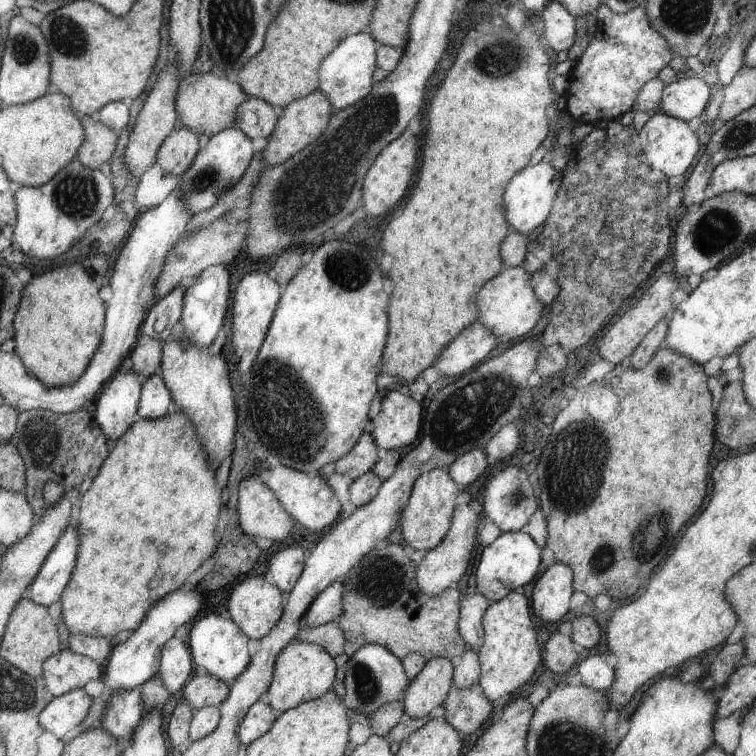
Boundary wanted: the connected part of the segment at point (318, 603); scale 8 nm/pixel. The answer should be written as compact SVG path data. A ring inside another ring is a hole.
M333 582L327 589L324 589L307 610L301 626L321 625L336 621L343 614L344 588L346 588L344 582Z

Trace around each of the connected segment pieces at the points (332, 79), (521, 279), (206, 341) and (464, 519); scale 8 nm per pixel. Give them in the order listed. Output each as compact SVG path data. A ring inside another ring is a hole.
M369 31L344 39L321 63L319 89L328 95L336 110L346 109L363 101L375 88L375 70L378 66L380 44Z
M514 230L508 242L504 242L504 258L508 268L502 270L502 274L498 274L496 278L492 278L492 282L488 282L484 290L480 290L480 322L497 337L505 338L506 342L526 336L542 318L544 306L532 284L534 264L526 247L529 242L530 236Z
M224 263L209 266L197 277L196 282L184 291L183 313L178 332L197 345L211 345L220 326L226 322L228 312L230 312L230 274Z
M462 504L456 509L450 532L438 546L430 549L426 557L418 564L416 582L418 582L419 589L424 594L438 596L443 590L452 587L454 582L458 582L468 572L472 550L476 546L476 526L478 526L478 522L480 522L480 518L470 504Z

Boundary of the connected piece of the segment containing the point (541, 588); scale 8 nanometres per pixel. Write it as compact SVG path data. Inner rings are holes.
M556 563L540 575L533 588L532 602L536 618L546 624L556 624L570 610L574 594L574 571L568 565Z

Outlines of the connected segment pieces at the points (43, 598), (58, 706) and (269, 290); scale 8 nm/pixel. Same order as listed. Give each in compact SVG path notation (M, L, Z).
M71 518L70 526L43 562L34 583L26 592L26 598L44 606L60 600L71 582L78 556L78 526L76 518Z
M84 687L71 690L68 694L53 697L39 714L39 721L46 731L66 740L87 718L94 701Z
M260 269L253 270L240 280L235 290L235 300L232 305L233 318L230 320L230 326L234 326L232 334L234 357L240 360L238 370L242 374L254 364L258 350L261 349L262 342L267 338L280 300L282 300L282 286L276 279L271 278L267 272L262 272Z

